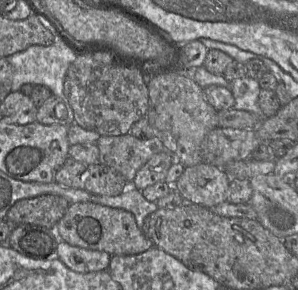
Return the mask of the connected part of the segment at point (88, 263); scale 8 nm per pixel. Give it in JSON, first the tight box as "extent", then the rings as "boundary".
{"extent":[56,240,111,274],"boundary":[[[59,240],[56,257],[71,271],[80,274],[107,270],[111,256],[104,251],[73,246]]]}

